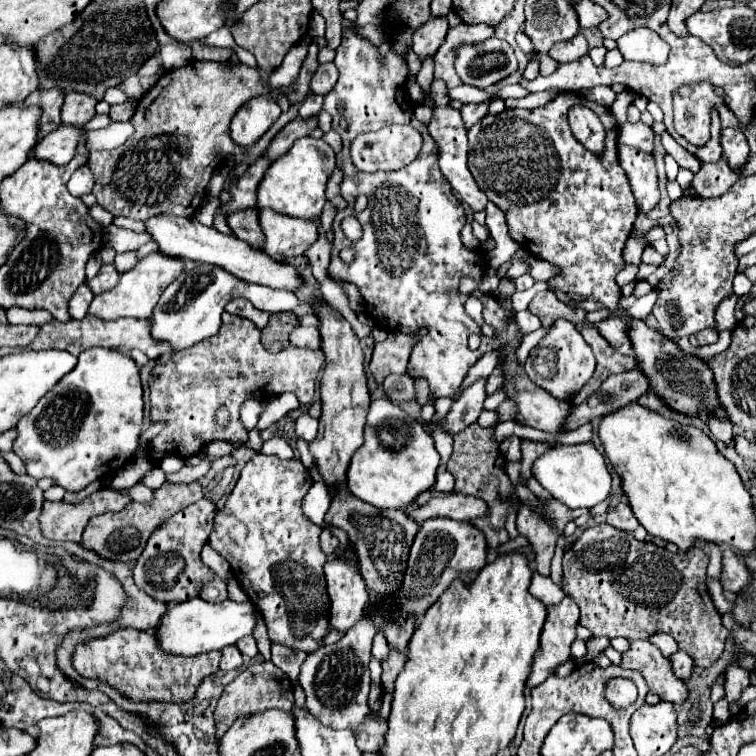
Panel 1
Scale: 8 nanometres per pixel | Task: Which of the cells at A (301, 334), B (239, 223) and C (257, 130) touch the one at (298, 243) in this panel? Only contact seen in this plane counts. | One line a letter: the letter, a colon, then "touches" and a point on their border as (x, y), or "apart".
A: apart
B: touches (261, 228)
C: apart

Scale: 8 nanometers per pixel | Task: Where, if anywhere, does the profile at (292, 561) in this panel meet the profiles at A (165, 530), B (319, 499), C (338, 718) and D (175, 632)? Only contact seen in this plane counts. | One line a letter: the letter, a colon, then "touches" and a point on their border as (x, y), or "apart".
A: touches (213, 527)
B: touches (303, 511)
C: touches (316, 650)
D: touches (254, 604)

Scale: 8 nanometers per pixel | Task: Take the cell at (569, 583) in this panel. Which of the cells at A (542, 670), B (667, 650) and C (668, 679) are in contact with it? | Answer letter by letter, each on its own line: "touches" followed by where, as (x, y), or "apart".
A: touches (576, 605)
B: touches (667, 634)
C: touches (639, 639)

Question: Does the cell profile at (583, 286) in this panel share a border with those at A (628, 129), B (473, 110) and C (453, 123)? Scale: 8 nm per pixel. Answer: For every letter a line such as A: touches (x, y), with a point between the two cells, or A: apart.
A: touches (617, 136)
B: touches (477, 121)
C: touches (469, 169)

